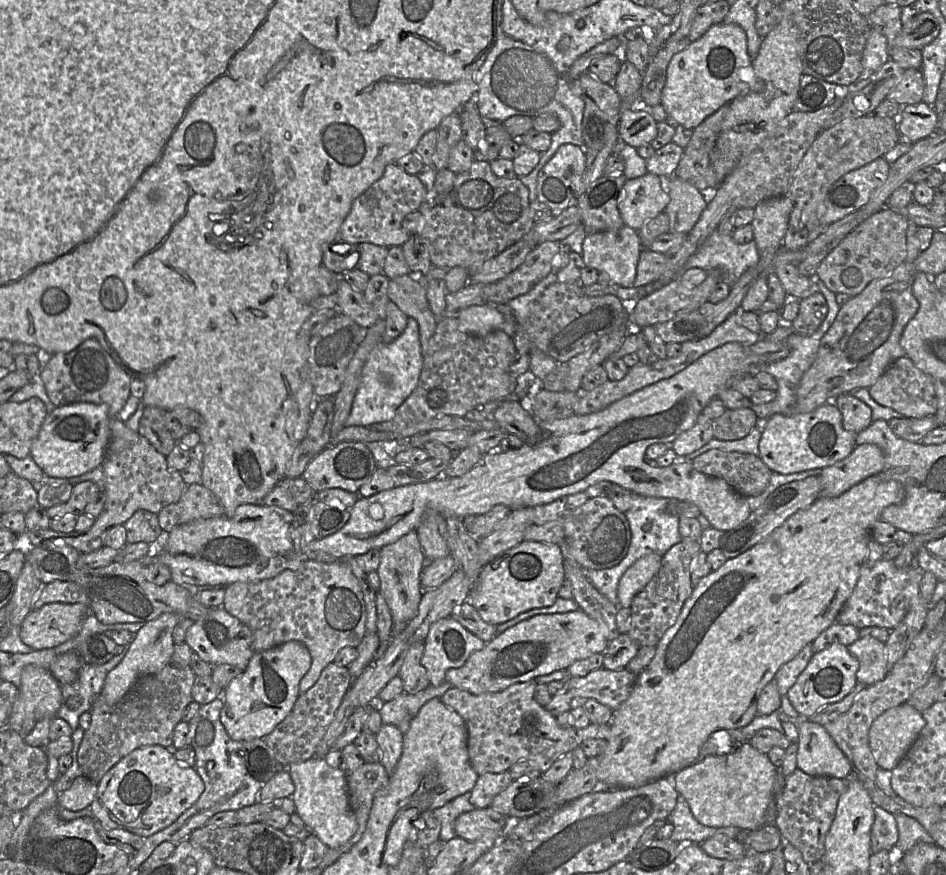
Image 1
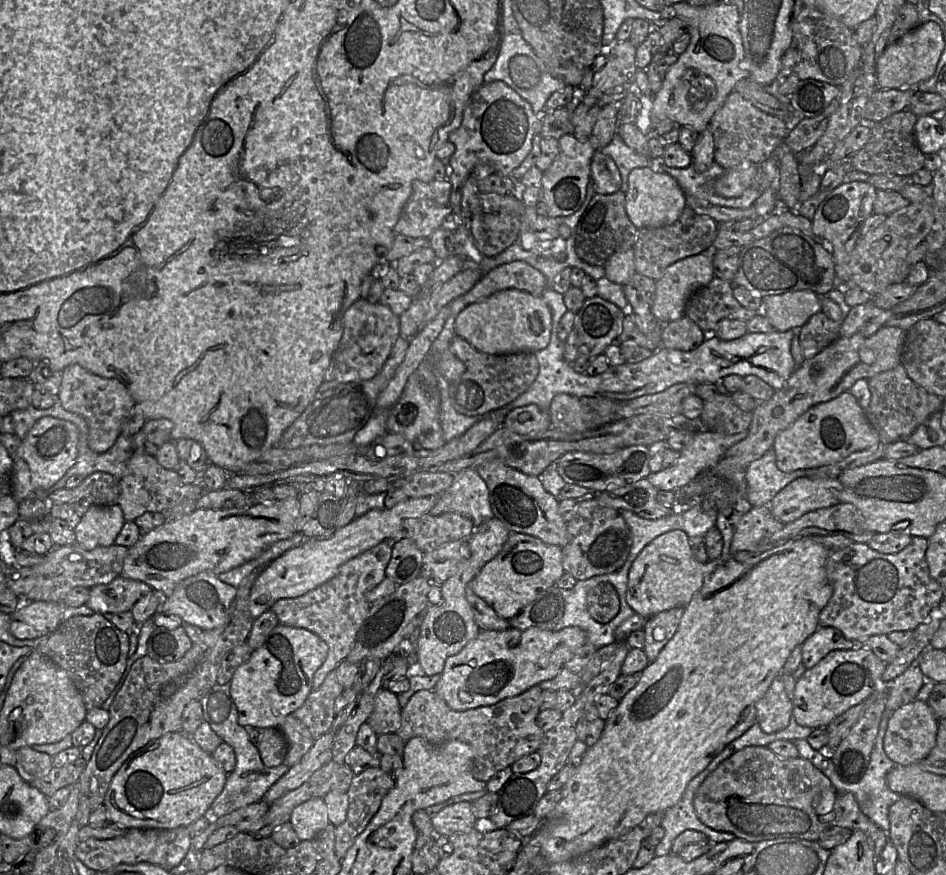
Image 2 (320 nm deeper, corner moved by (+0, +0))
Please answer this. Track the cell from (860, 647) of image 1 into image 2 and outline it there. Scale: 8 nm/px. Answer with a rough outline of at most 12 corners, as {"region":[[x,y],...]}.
{"region":[[819,626],[801,644],[810,669],[833,650],[857,644],[834,627]]}

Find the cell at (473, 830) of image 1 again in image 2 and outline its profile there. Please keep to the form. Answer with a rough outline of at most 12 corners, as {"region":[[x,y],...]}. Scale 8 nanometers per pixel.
{"region":[[459,802],[431,816],[436,836],[475,828],[472,803]]}

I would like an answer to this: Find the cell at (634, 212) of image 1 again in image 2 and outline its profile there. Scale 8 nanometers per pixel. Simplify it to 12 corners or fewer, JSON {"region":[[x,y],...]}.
{"region":[[662,169],[629,173],[625,211],[638,230],[671,225],[685,207]]}

